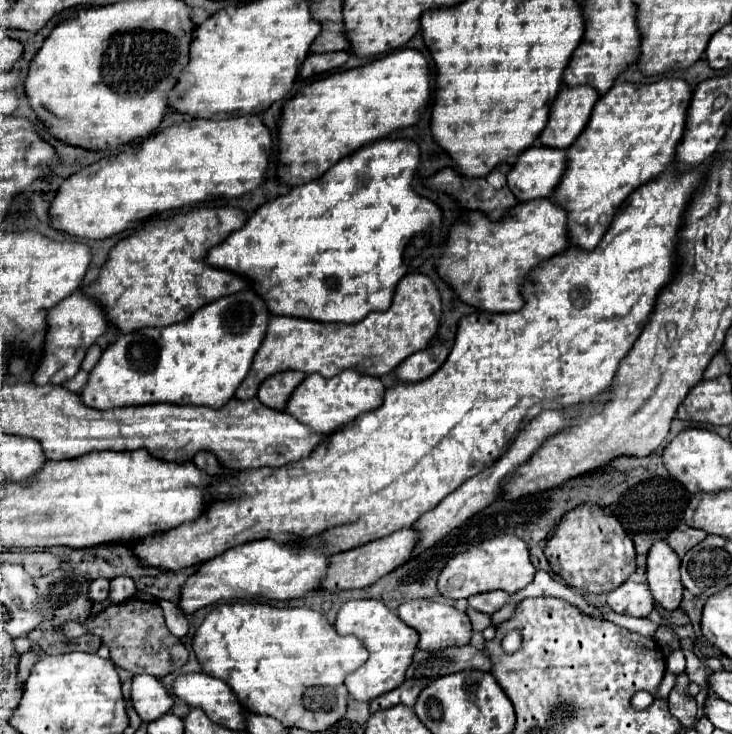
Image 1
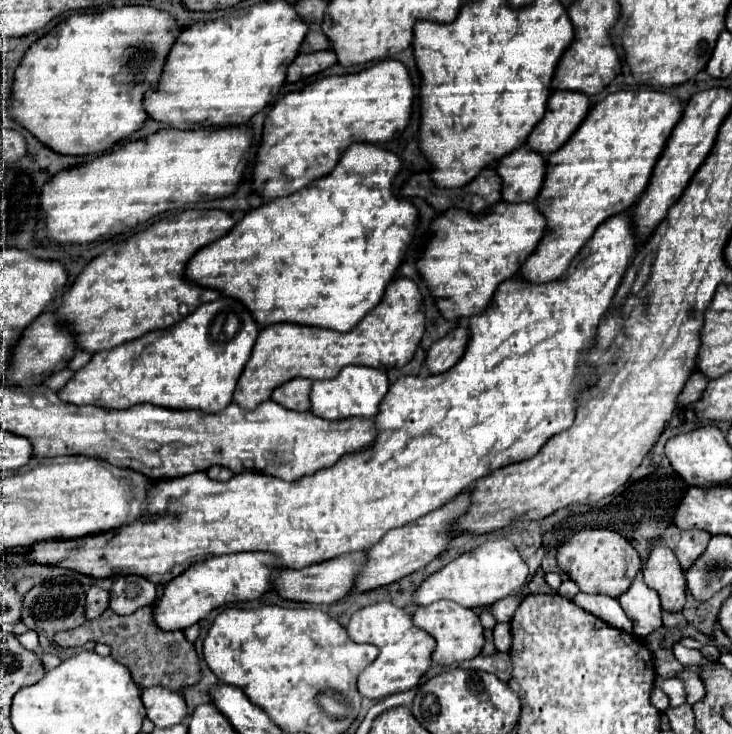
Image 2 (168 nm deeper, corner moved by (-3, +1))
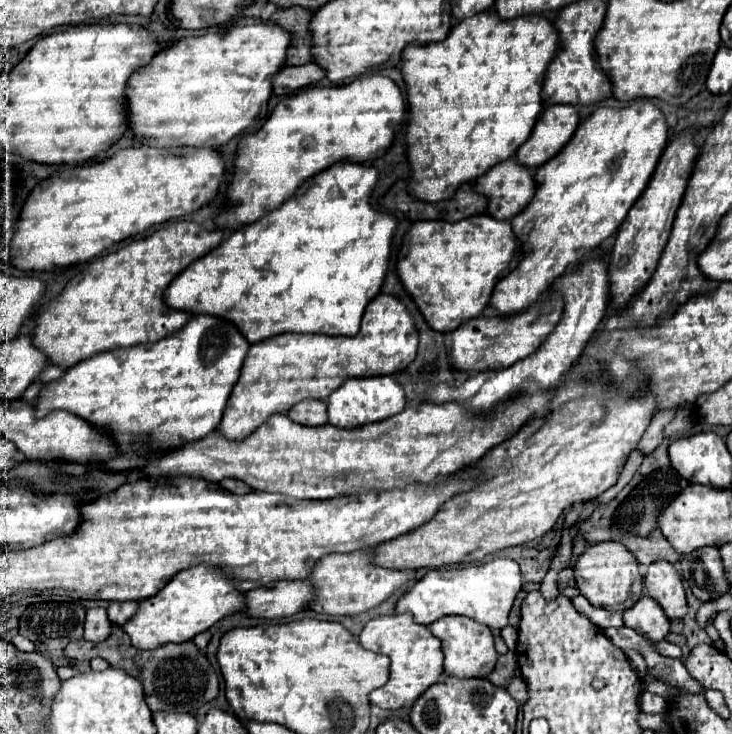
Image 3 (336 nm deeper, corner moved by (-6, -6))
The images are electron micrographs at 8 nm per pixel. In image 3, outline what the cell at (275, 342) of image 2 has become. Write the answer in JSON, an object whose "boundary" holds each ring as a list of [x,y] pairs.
{"boundary":[[[387,293],[377,295],[365,309],[361,329],[355,337],[283,333],[249,347],[241,375],[231,391],[225,415],[215,429],[225,439],[249,437],[267,417],[287,413],[303,399],[325,401],[345,379],[377,377],[403,371],[417,353],[417,329],[403,303]]]}

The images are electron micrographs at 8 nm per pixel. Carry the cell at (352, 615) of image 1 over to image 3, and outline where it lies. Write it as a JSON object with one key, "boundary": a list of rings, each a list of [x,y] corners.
{"boundary":[[[399,613],[399,615],[381,615],[371,619],[365,629],[359,635],[359,643],[373,651],[373,653],[383,653],[391,659],[391,677],[389,681],[381,687],[371,691],[371,703],[379,705],[381,709],[401,709],[401,707],[411,707],[417,697],[429,689],[433,683],[439,681],[443,675],[443,653],[441,653],[441,643],[437,637],[431,635],[431,631],[425,625],[419,625],[413,621],[409,613]]]}

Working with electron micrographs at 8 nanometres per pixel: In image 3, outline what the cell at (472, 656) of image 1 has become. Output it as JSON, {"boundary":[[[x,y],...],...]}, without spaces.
{"boundary":[[[517,677],[511,681],[511,685],[507,687],[507,691],[511,693],[511,697],[513,697],[515,701],[527,703],[527,699],[529,699],[529,695],[527,695],[527,685],[525,685],[521,679],[517,679]]]}

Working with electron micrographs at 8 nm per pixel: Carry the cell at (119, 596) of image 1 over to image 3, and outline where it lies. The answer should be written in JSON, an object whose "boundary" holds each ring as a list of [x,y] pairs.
{"boundary":[[[113,601],[107,607],[107,617],[111,623],[123,625],[125,621],[131,619],[131,615],[137,611],[139,603],[137,601]]]}

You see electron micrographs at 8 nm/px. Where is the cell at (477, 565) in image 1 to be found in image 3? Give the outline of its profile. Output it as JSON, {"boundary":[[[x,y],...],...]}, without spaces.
{"boundary":[[[505,557],[461,569],[431,569],[397,599],[395,613],[409,611],[421,625],[431,625],[445,615],[465,615],[491,629],[503,629],[507,625],[513,601],[521,591],[521,583],[523,579],[517,563]]]}

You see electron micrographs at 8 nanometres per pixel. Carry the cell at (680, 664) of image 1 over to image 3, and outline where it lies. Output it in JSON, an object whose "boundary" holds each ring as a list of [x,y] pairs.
{"boundary":[[[659,641],[659,643],[653,643],[653,647],[655,647],[655,651],[659,653],[659,655],[663,655],[663,657],[675,657],[675,659],[681,659],[681,647],[677,647],[677,645],[673,645],[673,643],[669,643],[669,641]]]}

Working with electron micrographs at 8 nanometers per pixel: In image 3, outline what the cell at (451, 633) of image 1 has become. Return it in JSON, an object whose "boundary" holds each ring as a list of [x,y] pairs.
{"boundary":[[[449,615],[429,625],[431,633],[441,641],[445,653],[445,675],[453,677],[487,677],[497,663],[497,651],[493,643],[493,633],[487,625],[481,625],[469,617]]]}

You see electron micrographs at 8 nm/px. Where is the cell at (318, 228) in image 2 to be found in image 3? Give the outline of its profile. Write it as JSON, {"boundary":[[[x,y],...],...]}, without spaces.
{"boundary":[[[335,163],[333,167],[327,167],[325,171],[313,175],[307,181],[307,189],[301,189],[299,193],[295,193],[291,199],[287,199],[281,207],[273,209],[271,213],[267,213],[263,219],[237,229],[235,233],[231,233],[219,247],[215,247],[213,251],[209,251],[209,255],[197,259],[195,263],[191,263],[185,271],[181,271],[181,275],[177,275],[177,279],[173,279],[173,283],[169,285],[169,291],[165,291],[165,303],[169,303],[169,307],[177,307],[177,311],[189,311],[191,315],[213,315],[213,317],[221,317],[227,319],[231,323],[235,323],[235,327],[241,331],[241,335],[245,333],[245,339],[249,343],[257,343],[261,339],[279,335],[279,333],[321,333],[321,335],[357,335],[359,331],[359,323],[363,317],[363,311],[367,307],[367,303],[379,293],[381,283],[385,279],[387,273],[387,263],[389,263],[389,253],[391,253],[391,237],[393,231],[397,227],[397,219],[375,211],[369,205],[369,197],[371,197],[371,189],[377,183],[377,171],[373,167],[363,167],[357,163]]]}

